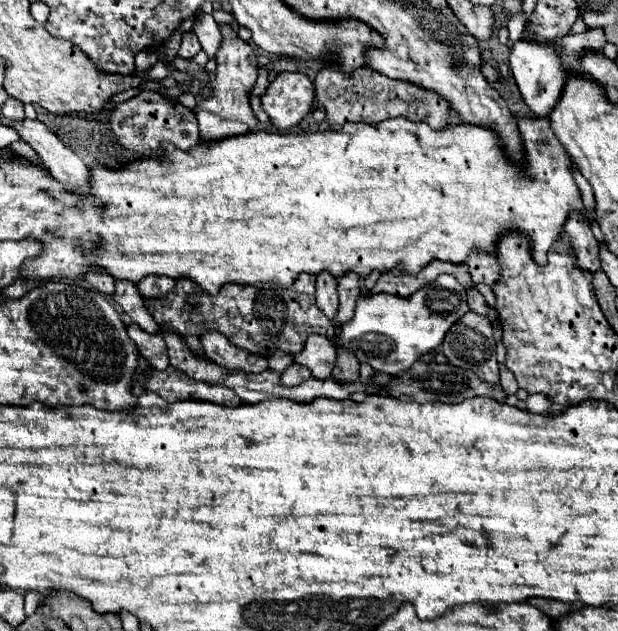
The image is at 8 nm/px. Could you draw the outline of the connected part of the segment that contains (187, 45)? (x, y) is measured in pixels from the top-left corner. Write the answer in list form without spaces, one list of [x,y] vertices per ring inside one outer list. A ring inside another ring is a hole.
[[[187,32],[185,36],[183,36],[183,40],[181,40],[181,48],[179,48],[179,56],[181,58],[193,58],[197,52],[201,50],[201,44],[199,44],[199,40],[197,40],[197,36],[195,36],[195,32]]]

